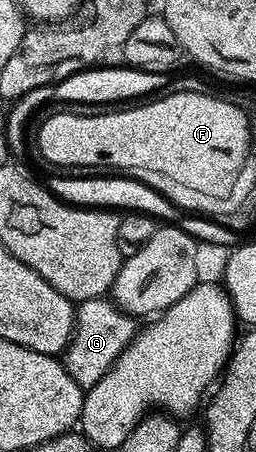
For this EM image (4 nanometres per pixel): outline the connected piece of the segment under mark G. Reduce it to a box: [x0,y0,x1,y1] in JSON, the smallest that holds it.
[62,297,138,392]

